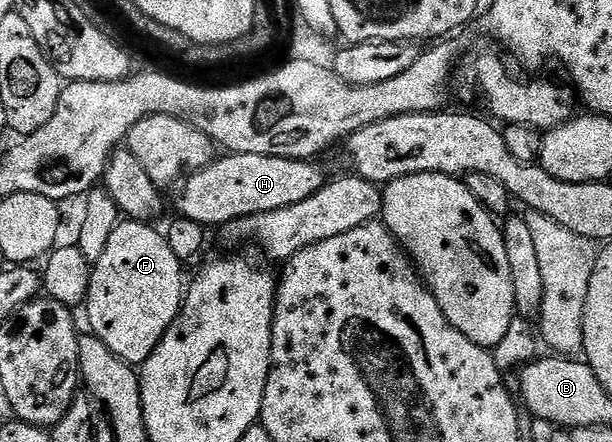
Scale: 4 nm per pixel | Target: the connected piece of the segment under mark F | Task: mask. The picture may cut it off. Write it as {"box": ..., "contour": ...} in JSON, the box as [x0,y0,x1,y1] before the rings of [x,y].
{"box":[83,220,187,364],"contour":[[[121,220],[111,232],[103,254],[92,267],[89,276],[89,297],[83,303],[83,311],[89,317],[92,337],[103,340],[107,348],[119,360],[130,364],[143,364],[155,352],[171,324],[181,313],[181,303],[187,293],[187,282],[181,279],[183,263],[167,244],[164,233],[152,230],[152,225],[132,220]]]}

